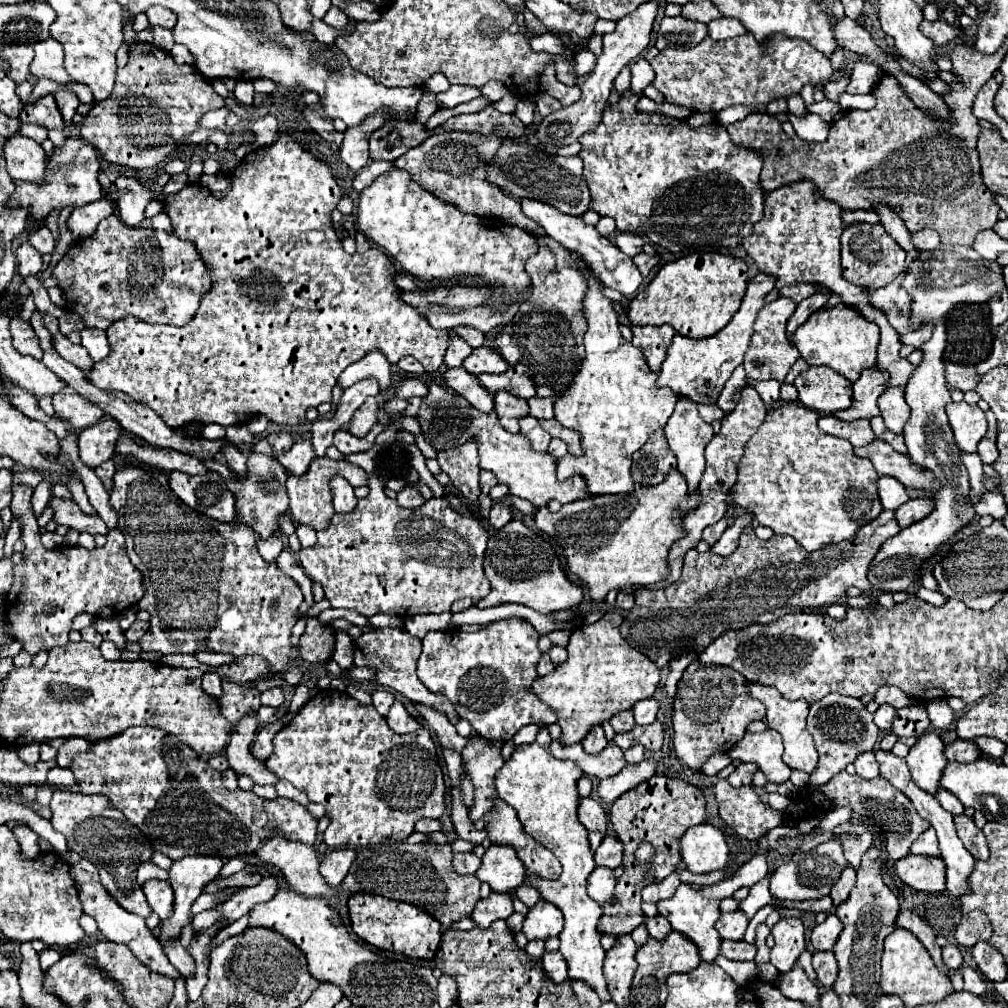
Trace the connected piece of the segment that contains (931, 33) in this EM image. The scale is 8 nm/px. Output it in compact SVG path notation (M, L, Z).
M924 20L924 22L920 24L920 30L922 30L922 34L924 34L926 38L930 38L930 40L932 40L934 44L938 44L938 46L950 44L950 42L956 40L958 34L960 34L958 28L946 24L946 22L942 22L942 20L936 20L936 22Z

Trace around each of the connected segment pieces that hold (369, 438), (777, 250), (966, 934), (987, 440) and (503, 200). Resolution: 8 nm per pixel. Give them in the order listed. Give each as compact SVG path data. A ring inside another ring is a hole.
M376 424L372 428L370 434L366 434L364 438L354 438L350 432L346 430L338 430L338 434L334 434L334 446L344 454L356 454L356 452L366 452L374 446L374 440L376 436L382 432L382 424Z
M802 180L788 186L780 186L766 194L764 218L754 226L752 234L742 240L744 250L756 262L758 270L764 274L772 274L776 278L776 288L784 288L796 282L822 284L836 292L844 304L854 306L866 320L880 326L880 344L878 344L878 368L886 368L890 372L890 386L906 388L914 366L898 354L898 332L888 324L882 310L874 308L868 294L842 278L840 270L840 234L842 234L842 208L836 202L816 196L814 182Z
M974 910L962 918L962 922L958 924L958 928L954 932L954 938L956 938L958 946L972 948L976 942L988 940L992 936L992 932L994 930L992 930L992 924L986 918L986 914L980 910Z
M990 410L986 412L986 420L988 420L988 432L978 444L978 454L980 454L982 462L994 464L996 458L998 458L998 450L996 450L996 418L994 418L994 414Z
M442 132L430 136L426 142L422 142L418 148L408 150L400 158L394 160L394 168L406 170L414 182L418 182L424 190L434 194L436 198L456 206L462 212L478 214L478 216L492 216L512 226L522 226L522 230L538 236L544 234L544 230L526 214L522 214L520 204L512 200L508 194L502 194L496 186L490 186L486 182L486 162L494 158L498 146L502 142L508 142L510 138L500 136L482 136L476 132Z

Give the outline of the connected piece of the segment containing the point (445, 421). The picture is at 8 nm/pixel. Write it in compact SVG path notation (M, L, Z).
M436 380L426 382L426 386L428 386L428 394L422 398L420 410L416 412L414 418L418 420L426 442L432 444L438 452L474 440L480 456L478 466L482 470L494 472L498 482L510 488L510 494L530 500L536 508L544 506L548 500L558 500L560 504L566 504L586 498L582 478L570 478L566 482L558 482L558 478L554 478L556 460L550 458L550 454L534 454L534 450L526 446L526 438L522 438L522 434L506 432L498 424L496 412L482 414L474 406L470 406L470 402L466 402L466 398L462 398L458 392L450 390L444 384L438 384Z

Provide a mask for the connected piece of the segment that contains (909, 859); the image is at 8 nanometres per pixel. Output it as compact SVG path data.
M908 854L894 862L896 874L914 890L942 892L946 890L946 874L942 858Z

